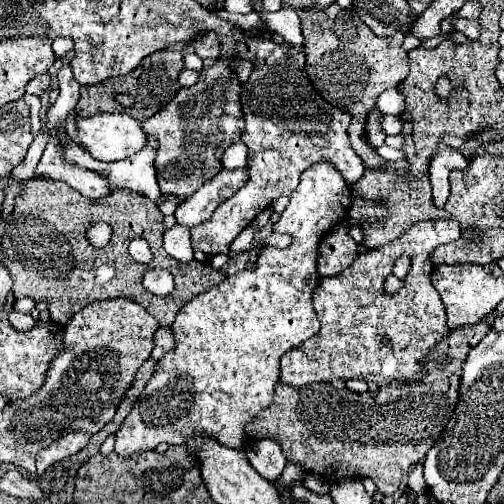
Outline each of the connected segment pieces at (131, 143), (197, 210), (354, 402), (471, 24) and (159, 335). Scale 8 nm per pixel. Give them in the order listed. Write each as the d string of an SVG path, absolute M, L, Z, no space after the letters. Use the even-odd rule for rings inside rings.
M99 113L91 119L81 119L71 115L67 119L67 133L75 143L85 145L87 151L93 155L93 159L105 161L105 163L127 159L145 147L143 125L133 117L129 117L127 113Z
M247 167L243 169L221 169L211 181L207 181L197 193L185 199L175 211L175 219L181 225L195 227L207 221L213 211L221 205L221 201L229 199L247 183Z
M487 321L451 329L429 349L423 361L425 375L407 385L393 383L379 387L377 393L355 393L347 387L337 389L325 381L299 389L277 383L273 403L245 425L245 433L251 441L263 437L277 439L289 461L301 463L305 471L313 471L329 479L329 483L345 477L371 477L377 491L393 495L399 489L403 473L427 455L451 419L459 397L461 365L469 349L487 331Z
M451 13L449 19L451 19L451 25L455 27L455 31L461 31L469 41L475 41L479 37L481 25L477 19L461 19L457 13Z
M163 327L155 333L155 347L153 347L153 353L151 353L151 357L155 361L159 361L163 357L163 353L173 349L173 335L169 331L171 331L169 327Z

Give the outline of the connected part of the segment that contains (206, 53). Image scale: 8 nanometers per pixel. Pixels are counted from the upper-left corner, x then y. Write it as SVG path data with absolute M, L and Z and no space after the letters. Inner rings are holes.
M207 33L205 37L201 37L201 41L195 41L195 43L191 43L191 45L193 45L195 53L197 53L201 59L207 59L207 57L217 59L217 57L219 57L219 51L221 51L221 45L219 45L215 33Z

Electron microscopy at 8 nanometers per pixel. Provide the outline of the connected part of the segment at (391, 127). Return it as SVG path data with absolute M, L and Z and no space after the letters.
M381 115L381 131L385 135L399 135L401 133L401 121L397 115Z

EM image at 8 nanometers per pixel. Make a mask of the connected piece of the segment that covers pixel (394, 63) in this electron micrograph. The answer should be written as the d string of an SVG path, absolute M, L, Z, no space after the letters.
M331 3L325 9L301 9L297 13L305 37L307 73L311 83L321 95L325 95L325 99L333 101L335 107L341 107L353 115L349 125L349 139L355 153L363 159L365 167L395 167L397 171L405 171L405 161L393 163L381 159L365 139L365 119L367 113L375 107L377 97L385 89L397 87L409 75L407 51L403 49L405 33L397 31L391 37L377 37L369 27L365 27L357 11L341 9L337 3Z

